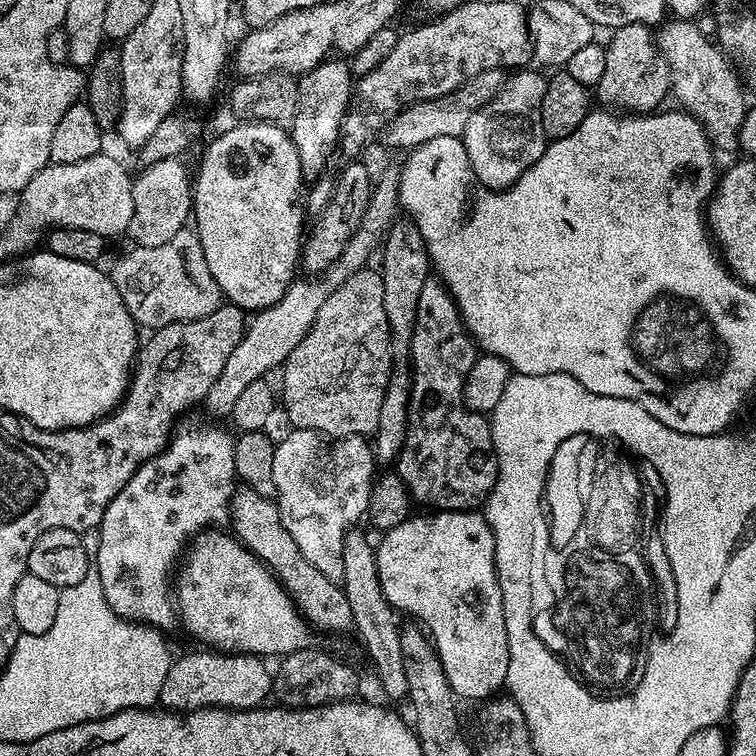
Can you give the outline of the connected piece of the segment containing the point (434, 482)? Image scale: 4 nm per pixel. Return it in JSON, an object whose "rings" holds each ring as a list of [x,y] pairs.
{"rings":[[[429,278],[426,286],[422,286],[422,295],[418,297],[418,318],[414,318],[414,334],[412,335],[412,389],[410,390],[410,406],[408,407],[408,421],[406,422],[406,442],[402,446],[402,450],[394,461],[394,471],[396,475],[402,478],[402,482],[406,486],[409,497],[413,501],[416,500],[420,504],[425,504],[425,509],[435,510],[438,512],[467,512],[476,510],[487,501],[488,496],[494,490],[496,479],[498,478],[498,462],[492,458],[488,460],[488,464],[480,464],[480,444],[484,446],[492,443],[492,426],[489,417],[483,412],[472,412],[464,405],[464,383],[470,374],[470,370],[474,366],[478,355],[475,340],[465,328],[463,320],[460,319],[460,312],[456,308],[456,301],[447,290],[447,287],[439,279]]]}

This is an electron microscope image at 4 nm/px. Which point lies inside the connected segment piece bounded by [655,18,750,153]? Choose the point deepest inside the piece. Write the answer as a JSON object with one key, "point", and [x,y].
{"point":[704,84]}

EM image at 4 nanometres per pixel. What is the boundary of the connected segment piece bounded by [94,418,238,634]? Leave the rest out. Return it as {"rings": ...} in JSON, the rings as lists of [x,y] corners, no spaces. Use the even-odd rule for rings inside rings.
{"rings":[[[181,419],[175,425],[167,446],[157,456],[145,462],[141,468],[136,469],[135,474],[130,478],[130,482],[126,482],[126,486],[122,486],[122,490],[118,490],[118,494],[114,494],[114,502],[110,502],[110,506],[106,506],[106,510],[102,514],[102,522],[98,529],[100,534],[98,550],[94,553],[94,571],[102,582],[102,594],[106,594],[106,602],[112,607],[114,614],[118,614],[123,620],[131,620],[147,624],[150,628],[158,628],[165,634],[171,633],[171,628],[177,627],[178,624],[178,613],[174,599],[174,573],[177,571],[178,561],[181,559],[186,545],[195,537],[197,532],[229,523],[228,504],[232,501],[232,493],[238,487],[236,467],[234,466],[234,446],[236,442],[233,433],[228,433],[220,425],[223,423],[220,422],[208,422],[212,424],[206,424],[202,420],[187,419]]]}

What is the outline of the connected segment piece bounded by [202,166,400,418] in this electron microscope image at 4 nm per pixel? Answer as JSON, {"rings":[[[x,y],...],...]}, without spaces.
{"rings":[[[388,168],[381,176],[375,177],[372,185],[372,194],[368,199],[366,210],[362,214],[362,222],[358,222],[358,230],[350,238],[346,250],[342,250],[342,258],[334,262],[334,266],[327,268],[325,272],[319,273],[315,278],[304,278],[308,280],[293,279],[292,284],[274,302],[274,306],[264,308],[261,312],[255,313],[247,321],[244,329],[244,337],[234,346],[234,351],[230,358],[226,358],[226,366],[222,366],[222,374],[214,381],[214,386],[210,386],[208,393],[204,395],[203,407],[208,407],[209,417],[228,418],[234,410],[234,402],[238,402],[238,397],[250,386],[250,382],[263,380],[269,374],[279,369],[290,358],[294,346],[306,338],[314,318],[318,318],[318,310],[322,310],[322,302],[350,278],[350,274],[361,272],[369,267],[372,255],[377,255],[378,249],[383,245],[385,236],[388,235],[388,227],[393,220],[397,219],[400,208],[400,168]]]}

